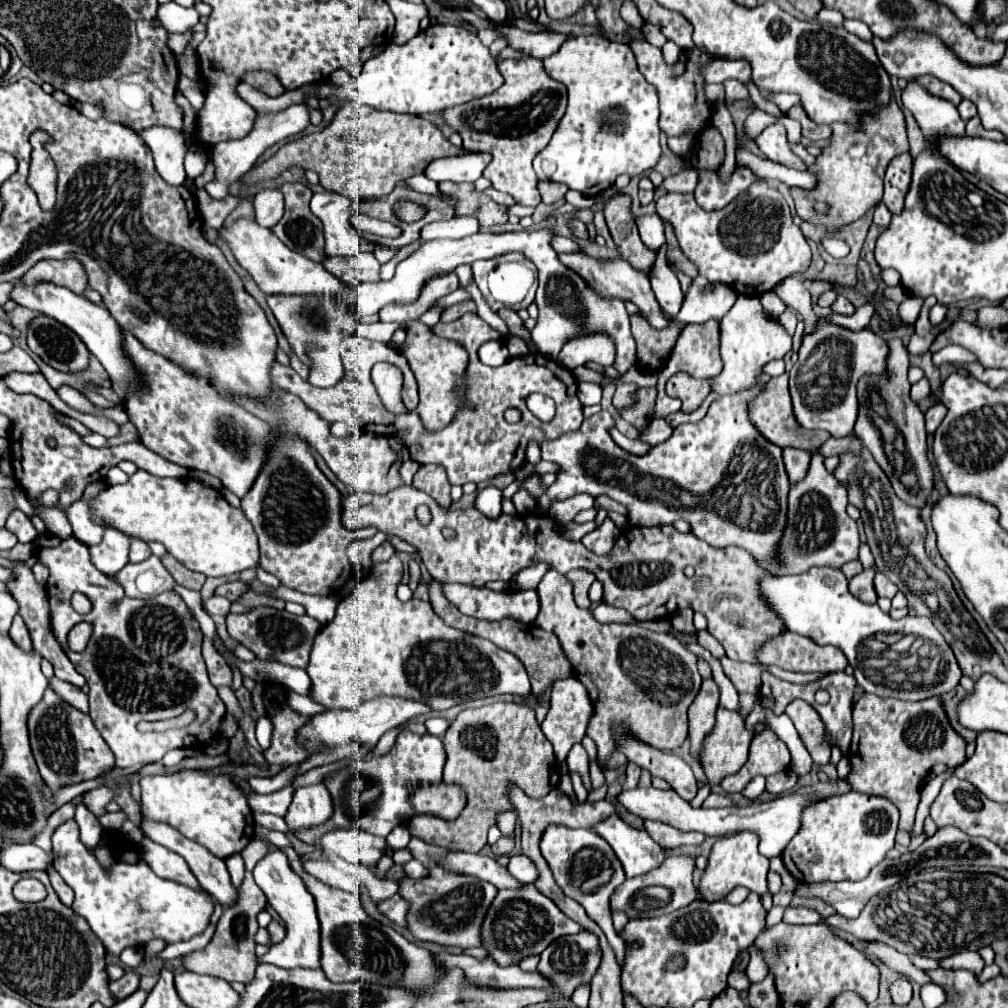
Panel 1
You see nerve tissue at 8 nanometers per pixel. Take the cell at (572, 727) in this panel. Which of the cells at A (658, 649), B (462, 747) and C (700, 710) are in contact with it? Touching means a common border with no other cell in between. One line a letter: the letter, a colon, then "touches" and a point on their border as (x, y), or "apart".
A: touches (588, 698)
B: touches (550, 743)
C: apart

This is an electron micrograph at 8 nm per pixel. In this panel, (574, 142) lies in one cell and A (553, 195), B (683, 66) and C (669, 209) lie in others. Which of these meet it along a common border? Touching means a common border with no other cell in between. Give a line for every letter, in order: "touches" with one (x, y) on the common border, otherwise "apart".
A: touches (556, 181)
B: touches (650, 84)
C: apart

